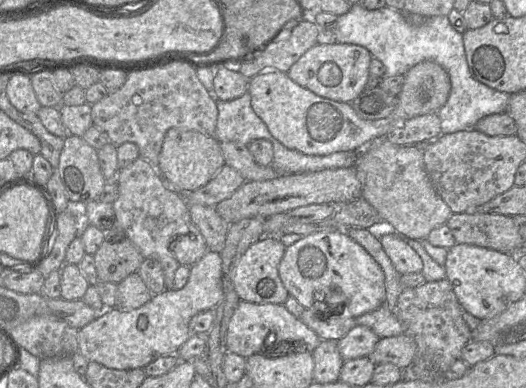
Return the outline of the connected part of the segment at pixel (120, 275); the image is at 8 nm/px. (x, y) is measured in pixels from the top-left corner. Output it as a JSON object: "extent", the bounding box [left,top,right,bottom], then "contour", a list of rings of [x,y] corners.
{"extent":[93,228,144,284],"contour":[[[120,228],[105,231],[105,238],[93,257],[98,280],[116,284],[137,273],[144,260],[139,248]]]}

